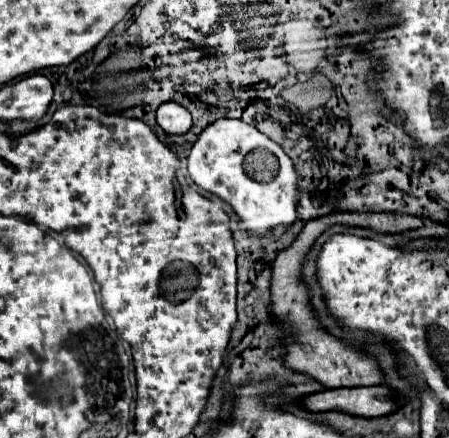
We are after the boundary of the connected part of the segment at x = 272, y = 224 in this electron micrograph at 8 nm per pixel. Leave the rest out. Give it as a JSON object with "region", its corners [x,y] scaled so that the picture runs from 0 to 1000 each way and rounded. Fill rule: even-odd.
{"region":[[[486,272],[463,285],[419,354],[428,413],[499,454],[535,500],[535,523],[552,541],[628,541],[659,505],[664,400],[650,363],[601,313],[535,272]]]}

